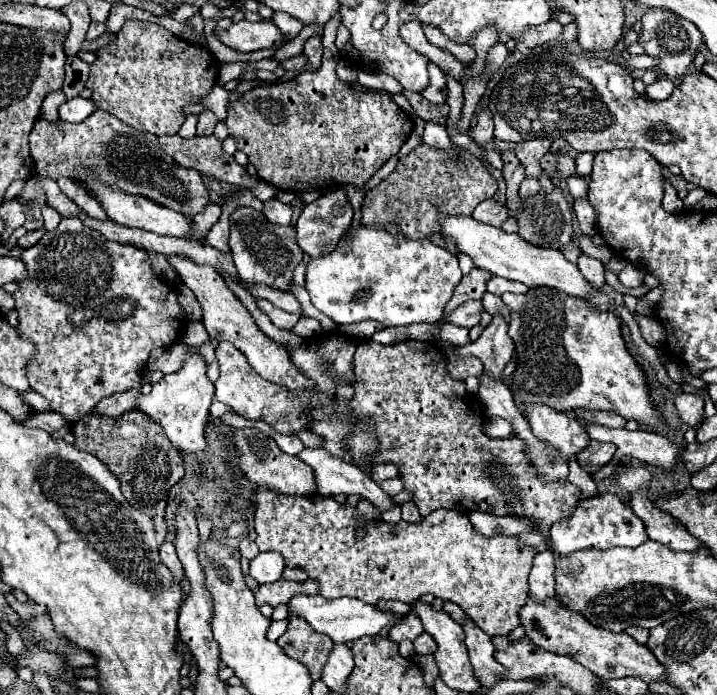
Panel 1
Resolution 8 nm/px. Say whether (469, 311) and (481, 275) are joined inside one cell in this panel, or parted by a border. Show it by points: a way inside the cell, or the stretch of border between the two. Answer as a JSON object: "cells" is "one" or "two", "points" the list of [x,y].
{"cells":"two","points":[[445,315],[449,314],[451,311],[454,311],[458,306],[460,306],[460,304],[463,304],[467,300],[481,300]]}

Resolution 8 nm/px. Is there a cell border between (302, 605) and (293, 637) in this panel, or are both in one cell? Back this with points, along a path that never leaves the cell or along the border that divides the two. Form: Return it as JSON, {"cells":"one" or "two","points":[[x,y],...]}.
{"cells":"two","points":[[289,616],[303,618],[316,632],[330,637],[333,643]]}

